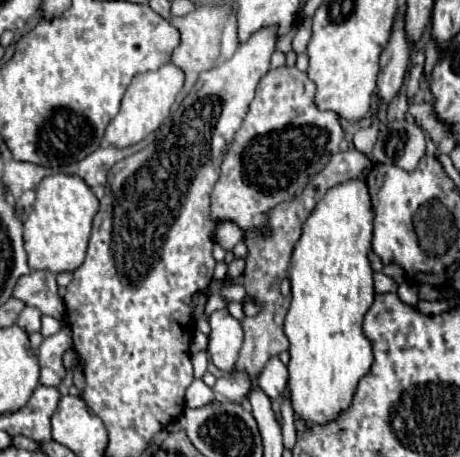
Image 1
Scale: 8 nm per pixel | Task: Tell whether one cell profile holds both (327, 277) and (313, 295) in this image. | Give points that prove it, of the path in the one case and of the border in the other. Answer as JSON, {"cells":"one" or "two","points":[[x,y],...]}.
{"cells":"one","points":[[330,294]]}

